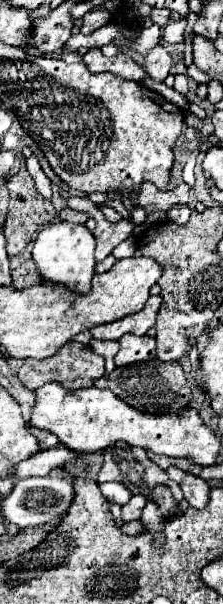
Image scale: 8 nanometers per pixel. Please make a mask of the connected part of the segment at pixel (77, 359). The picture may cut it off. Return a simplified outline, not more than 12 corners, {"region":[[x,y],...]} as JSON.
{"region":[[69,341],[57,355],[25,359],[17,377],[35,391],[57,381],[87,389],[105,375],[105,359]]}

